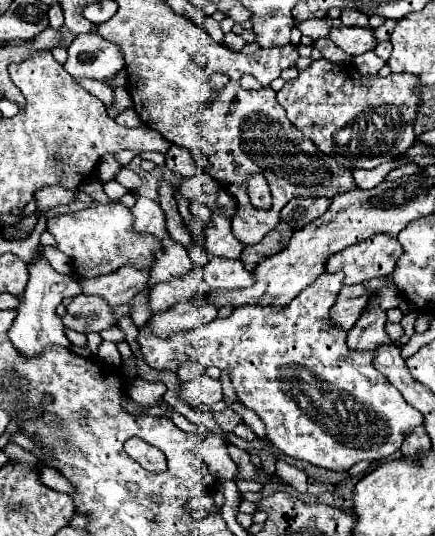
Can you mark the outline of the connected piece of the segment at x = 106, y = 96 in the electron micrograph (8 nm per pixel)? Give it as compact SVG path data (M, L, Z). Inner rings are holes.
M75 78L75 80L77 80L87 92L95 94L101 102L105 102L107 106L113 104L113 90L111 90L107 84L99 82L99 80L89 80L89 78Z

